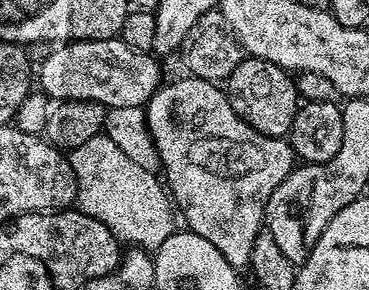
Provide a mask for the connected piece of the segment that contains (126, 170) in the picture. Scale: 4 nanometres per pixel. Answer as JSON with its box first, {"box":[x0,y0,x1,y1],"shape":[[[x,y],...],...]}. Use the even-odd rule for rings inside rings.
{"box":[68,135,175,251],"shape":[[[98,135],[87,139],[87,143],[71,150],[68,159],[77,180],[76,208],[91,215],[91,219],[99,219],[99,223],[106,225],[118,241],[155,251],[163,239],[175,232],[175,206],[162,178],[139,167],[109,137]]]}

